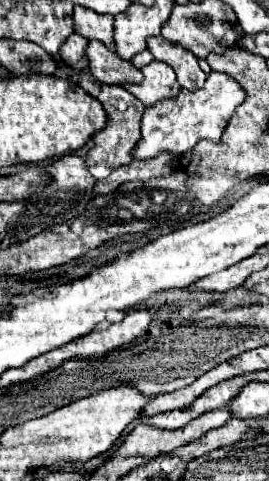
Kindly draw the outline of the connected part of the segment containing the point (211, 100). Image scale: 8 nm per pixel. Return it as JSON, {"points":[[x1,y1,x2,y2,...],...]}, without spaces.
{"points":[[212,70,208,74,208,80,204,88,200,90,180,90,176,98,156,102,154,106,148,106,142,118,142,140,136,146,134,158,146,160,160,152,172,152,172,154,186,154,190,152,198,140,220,140,224,132,224,124,232,118,236,108,246,100,246,92,236,80,224,72]]}

